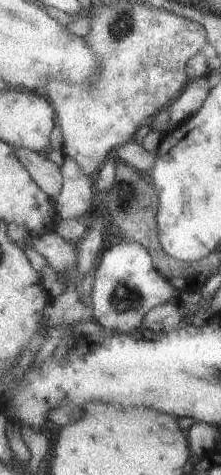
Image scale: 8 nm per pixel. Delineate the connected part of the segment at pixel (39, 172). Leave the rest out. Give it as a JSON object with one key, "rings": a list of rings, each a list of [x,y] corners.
{"rings":[[[30,148],[16,149],[16,155],[31,173],[32,179],[54,200],[63,190],[64,178],[58,165],[46,153],[35,152]]]}

